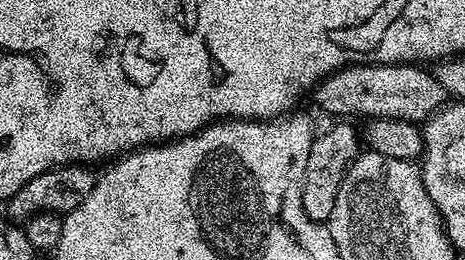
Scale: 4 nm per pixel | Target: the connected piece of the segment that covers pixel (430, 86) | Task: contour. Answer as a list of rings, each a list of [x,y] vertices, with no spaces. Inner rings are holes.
[[[358,64],[345,66],[322,78],[312,91],[311,98],[317,101],[321,110],[337,116],[354,114],[360,120],[390,118],[414,124],[424,124],[446,105],[447,95],[443,84],[439,84],[436,73],[427,71],[417,64],[395,66],[374,66]]]

